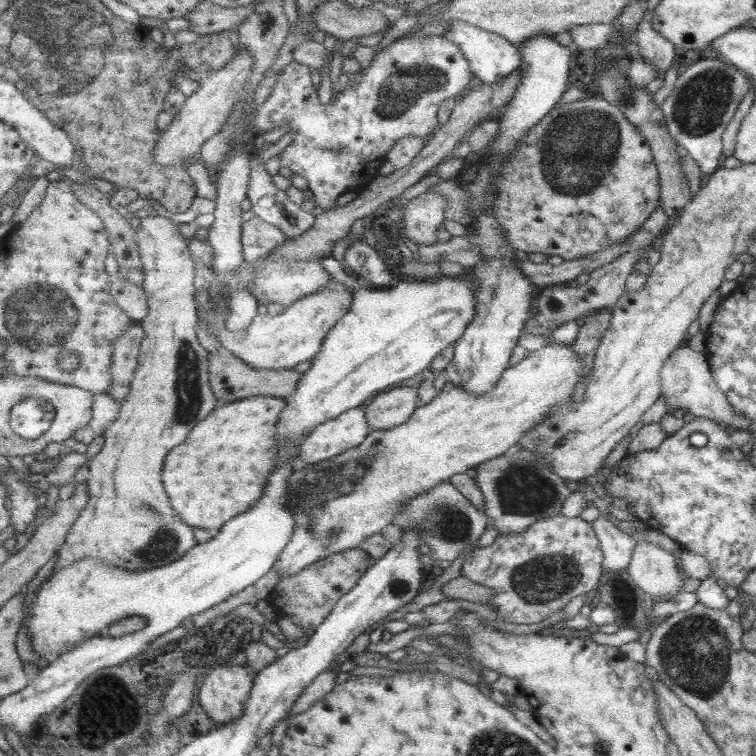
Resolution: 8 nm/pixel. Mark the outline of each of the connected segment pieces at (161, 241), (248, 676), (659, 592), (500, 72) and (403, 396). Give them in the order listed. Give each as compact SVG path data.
M151 205L150 207L153 210L148 212L149 216L142 218L141 226L137 231L137 239L142 249L143 261L147 274L146 282L143 287L149 295L150 302L150 314L148 314L146 319L140 322L145 329L146 338L143 340L139 370L134 373L135 381L133 382L131 393L126 397L126 400L121 406L121 413L118 417L118 421L114 422L112 427L110 427L104 435L107 440L104 450L91 461L90 478L88 479L89 485L91 486L91 501L87 509L80 515L79 520L76 521L76 524L72 527L67 543L59 550L57 565L55 566L55 569L58 570L64 569L64 567L70 567L70 564L75 564L75 562L83 560L83 558L92 557L97 558L97 560L105 560L109 562L109 564L118 564L118 567L130 569L130 571L146 571L164 567L173 562L182 560L182 557L185 557L199 544L198 540L196 540L196 534L194 534L194 527L185 520L182 520L179 512L175 509L171 496L168 494L163 474L166 468L165 464L168 455L172 452L172 449L186 442L192 430L195 430L196 426L200 425L200 422L206 420L206 418L210 416L210 413L216 410L222 402L220 402L219 398L215 395L215 390L211 383L209 352L199 339L198 326L200 317L197 303L196 281L197 266L200 262L196 261L193 257L191 239L186 238L186 236L180 232L180 228L178 228L179 223L170 219L167 212L156 210Z
M245 663L221 665L201 681L197 693L206 712L221 725L228 724L247 712L255 679Z
M651 542L635 544L628 575L648 597L675 596L683 591L679 560L671 552Z
M453 20L453 28L448 37L463 48L471 62L475 76L488 84L507 79L523 66L523 52L520 46L504 35L484 30L465 20Z
M418 386L396 387L378 394L366 407L374 430L392 430L410 421L418 410Z

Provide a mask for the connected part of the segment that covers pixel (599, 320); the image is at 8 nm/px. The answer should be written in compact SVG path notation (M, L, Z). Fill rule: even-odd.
M600 309L592 317L588 317L580 326L578 336L571 346L580 355L591 356L600 344L606 328L612 320L612 309Z

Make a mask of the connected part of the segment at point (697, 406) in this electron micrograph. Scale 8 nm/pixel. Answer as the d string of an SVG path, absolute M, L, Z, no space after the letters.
M686 341L678 348L674 348L668 361L660 371L661 396L670 404L669 412L677 409L694 414L696 417L713 419L716 423L727 428L748 429L751 420L740 411L737 411L726 398L722 389L716 384L712 371L710 371L709 358L690 348Z

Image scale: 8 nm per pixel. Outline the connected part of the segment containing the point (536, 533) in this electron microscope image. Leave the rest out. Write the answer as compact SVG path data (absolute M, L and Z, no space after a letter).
M562 514L535 522L522 534L500 534L494 543L466 554L462 576L495 590L491 604L505 622L534 624L599 585L604 560L591 523Z

